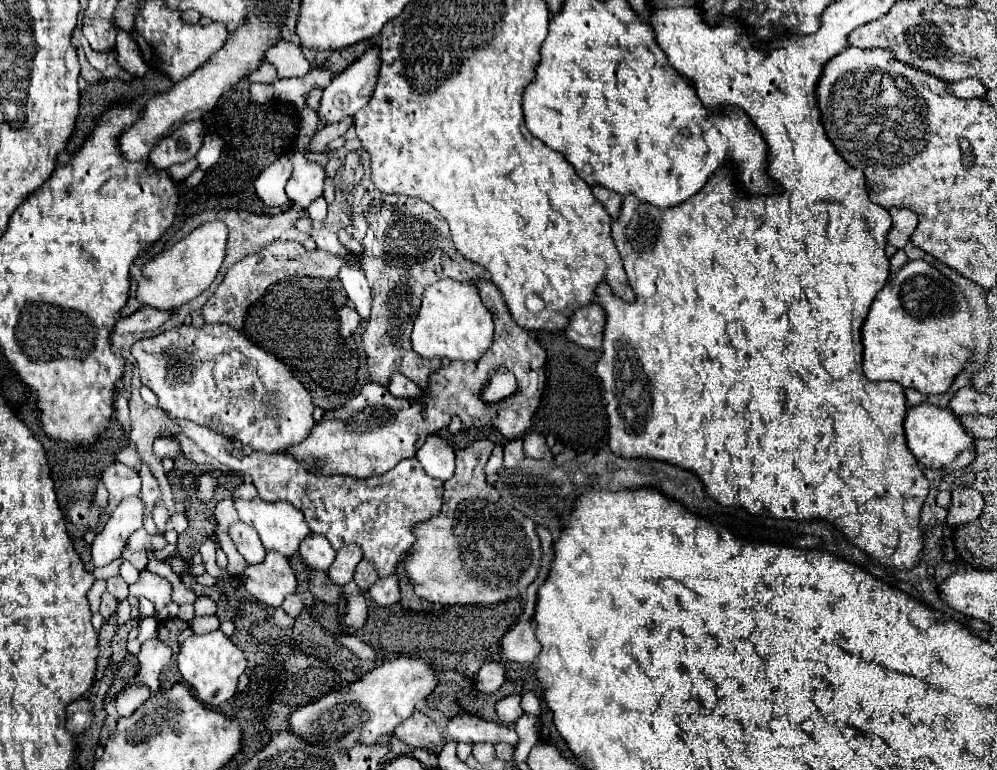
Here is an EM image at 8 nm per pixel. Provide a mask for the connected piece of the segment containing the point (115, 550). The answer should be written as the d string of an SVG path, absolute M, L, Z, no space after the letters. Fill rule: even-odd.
M130 496L122 500L112 516L108 518L102 532L96 534L92 544L94 566L106 566L122 554L126 540L132 532L144 526L144 500L140 496Z

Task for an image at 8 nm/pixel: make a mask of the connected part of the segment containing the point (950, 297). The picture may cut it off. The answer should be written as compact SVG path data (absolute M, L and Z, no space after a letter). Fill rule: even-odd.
M932 264L924 266L924 272L918 272L918 278L908 278L906 282L894 282L894 274L882 292L876 294L868 318L862 328L864 342L864 374L868 380L890 380L898 382L904 388L914 388L922 394L944 394L954 378L964 370L968 360L974 356L974 314L964 298L962 290L938 272Z

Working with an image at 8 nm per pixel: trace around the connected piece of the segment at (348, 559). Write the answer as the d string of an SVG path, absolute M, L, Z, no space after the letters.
M348 544L346 548L340 548L334 564L328 570L330 580L334 584L340 584L340 586L348 584L352 580L354 570L356 570L360 560L362 560L362 550L358 548L358 544Z

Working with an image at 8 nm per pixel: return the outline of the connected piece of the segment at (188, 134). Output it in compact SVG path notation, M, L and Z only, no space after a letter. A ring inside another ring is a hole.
M202 122L184 124L174 134L166 136L158 146L154 146L148 160L158 170L166 170L172 164L186 162L186 160L194 158L196 152L200 150L204 134L206 134L206 130L204 130Z

